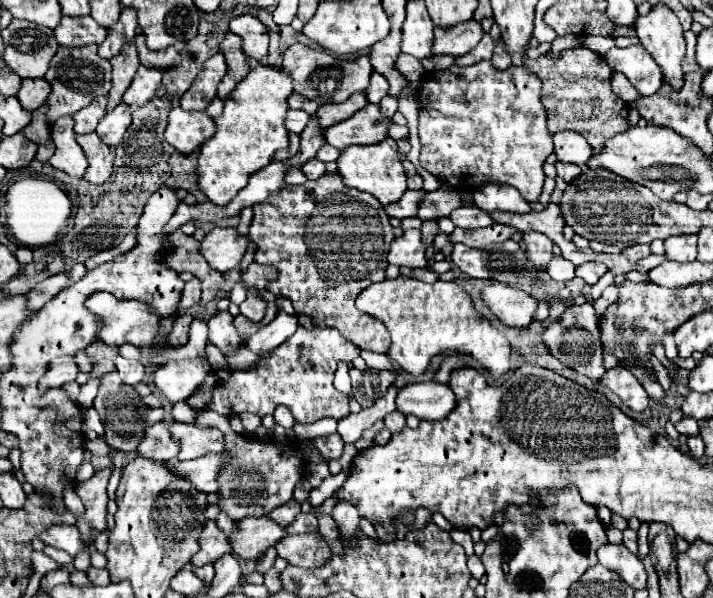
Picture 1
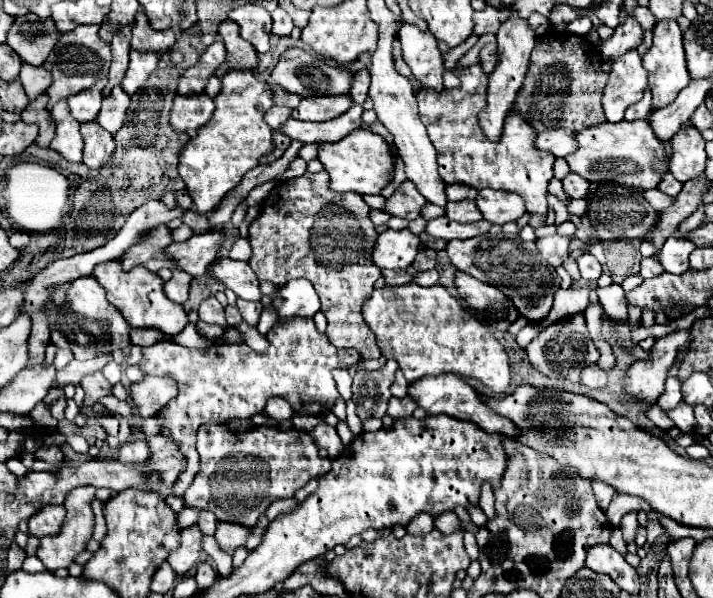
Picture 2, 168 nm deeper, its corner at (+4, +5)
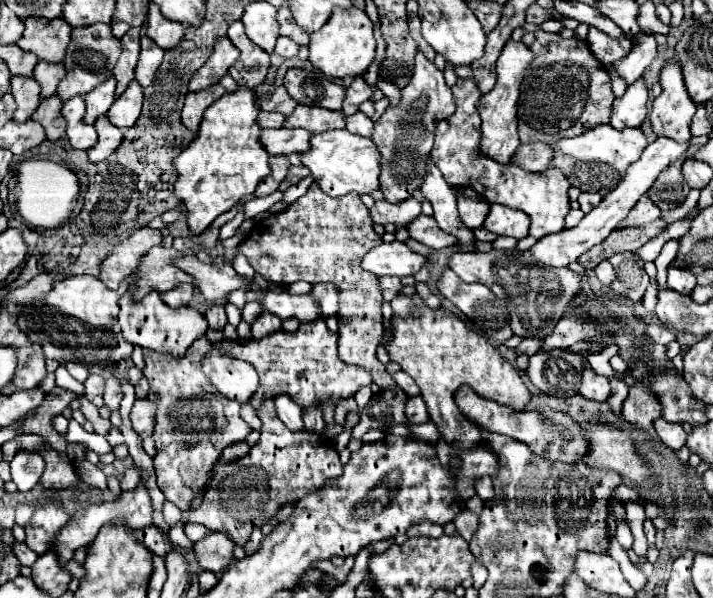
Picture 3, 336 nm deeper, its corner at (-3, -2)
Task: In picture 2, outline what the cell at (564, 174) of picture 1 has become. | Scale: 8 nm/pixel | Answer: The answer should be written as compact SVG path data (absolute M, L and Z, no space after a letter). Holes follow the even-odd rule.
M570 173L564 181L564 191L572 197L572 199L580 199L580 197L586 197L590 193L590 183L574 173Z

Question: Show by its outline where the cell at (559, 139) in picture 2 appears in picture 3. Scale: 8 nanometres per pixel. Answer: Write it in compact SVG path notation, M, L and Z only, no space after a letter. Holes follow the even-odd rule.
M541 142L521 144L513 154L513 160L529 172L543 172L545 168L549 168L549 162L553 160L553 148Z

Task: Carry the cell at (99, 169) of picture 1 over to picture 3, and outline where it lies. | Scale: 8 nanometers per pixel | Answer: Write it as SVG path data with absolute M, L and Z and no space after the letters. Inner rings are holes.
M99 116L95 120L95 130L97 130L97 136L99 136L99 142L87 150L89 154L89 160L93 164L99 164L103 160L107 160L119 146L121 146L121 140L123 140L123 134L119 128L115 128L107 116Z

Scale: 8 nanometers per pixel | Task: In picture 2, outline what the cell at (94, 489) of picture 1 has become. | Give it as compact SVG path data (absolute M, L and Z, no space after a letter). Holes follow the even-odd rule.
M78 487L78 489L74 489L74 491L70 491L66 495L66 501L64 501L66 517L62 521L60 533L58 535L42 537L40 539L40 547L36 551L36 555L44 563L46 571L54 573L60 567L70 567L70 563L74 561L74 557L80 551L84 551L86 541L92 537L92 529L94 529L94 513L92 513L92 507L90 507L90 501L94 499L94 491L96 491L94 487Z

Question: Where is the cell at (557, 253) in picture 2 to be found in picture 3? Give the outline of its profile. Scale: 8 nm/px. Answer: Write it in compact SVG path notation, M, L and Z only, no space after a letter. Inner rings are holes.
M659 136L653 144L649 144L649 146L643 150L641 158L639 158L635 164L629 166L629 170L627 170L625 178L619 182L619 186L617 186L611 194L607 194L607 196L603 198L603 202L601 202L597 208L593 208L575 228L571 228L571 230L565 228L565 230L561 230L561 232L547 234L545 238L537 240L537 242L531 246L531 252L533 252L535 260L541 262L541 264L545 264L545 266L569 266L569 264L575 262L583 252L587 252L591 246L601 244L601 242L609 236L609 232L615 230L617 224L629 214L629 210L635 206L635 202L653 186L653 182L657 180L657 176L661 174L661 170L667 168L667 166L669 166L671 162L675 162L677 158L683 158L685 150L687 150L687 144L677 144L677 142L673 142L671 138Z

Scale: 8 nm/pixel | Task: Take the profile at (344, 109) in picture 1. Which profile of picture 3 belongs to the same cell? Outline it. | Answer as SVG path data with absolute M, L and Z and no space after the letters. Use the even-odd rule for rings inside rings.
M297 106L291 116L287 116L283 127L304 128L313 134L333 129L345 128L345 114L341 110L321 110L319 106Z

